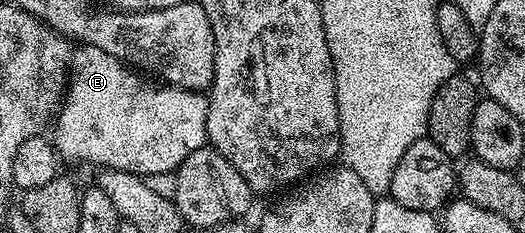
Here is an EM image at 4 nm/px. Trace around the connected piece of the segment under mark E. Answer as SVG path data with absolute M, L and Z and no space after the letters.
M76 46L71 53L65 98L54 124L53 142L60 160L92 163L95 169L112 167L144 177L178 171L189 153L207 143L208 96L183 87L154 87L146 81L151 82L105 49Z

